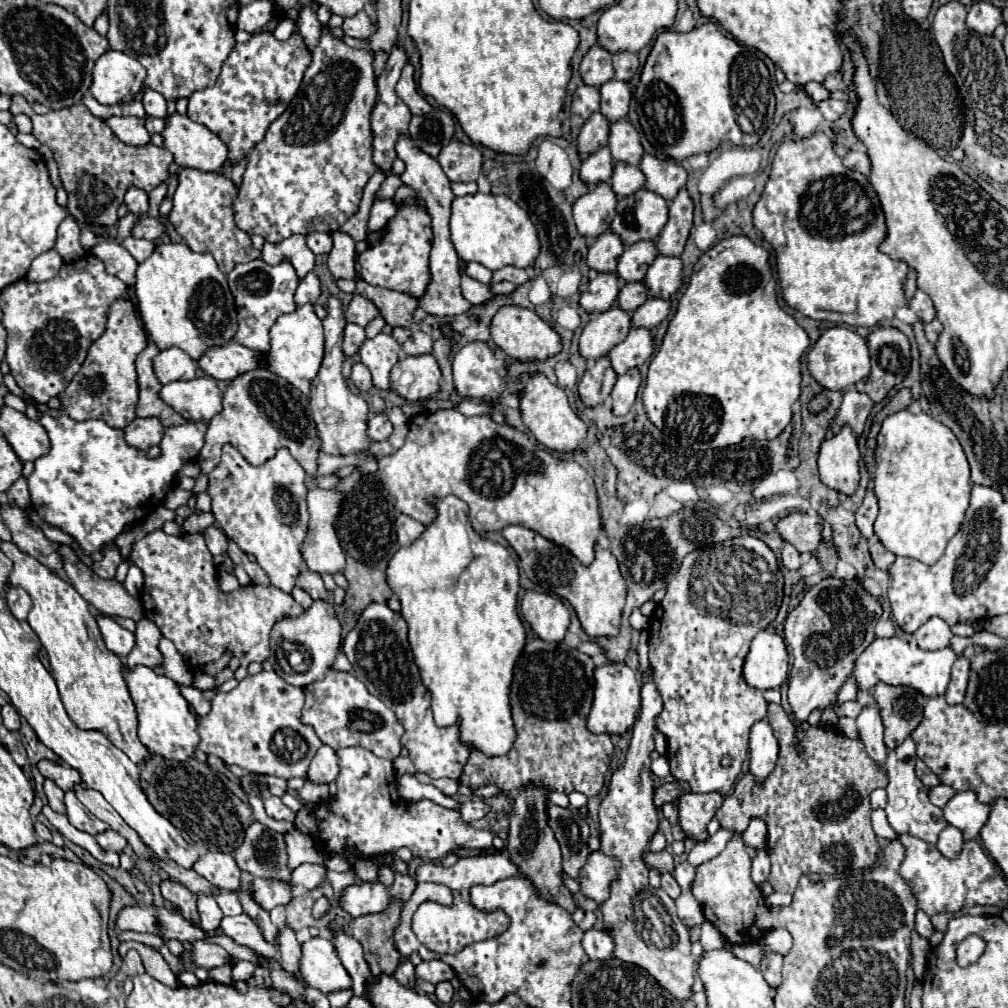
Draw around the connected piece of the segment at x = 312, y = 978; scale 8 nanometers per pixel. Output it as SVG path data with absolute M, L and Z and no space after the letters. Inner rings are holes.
M313 937L303 943L301 957L303 981L323 993L333 993L341 989L351 989L351 977L343 967L337 949L327 937Z

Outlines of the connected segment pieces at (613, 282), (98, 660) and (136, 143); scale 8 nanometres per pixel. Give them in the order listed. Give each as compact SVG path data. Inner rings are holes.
M597 273L591 281L587 291L581 295L581 307L585 311L607 311L615 305L617 295L621 289L621 279L615 273Z
M3 543L1 551L13 561L9 583L23 587L31 595L33 607L29 611L27 623L37 633L49 655L51 675L59 687L67 715L79 729L101 731L131 761L145 765L147 759L151 759L151 753L137 737L137 713L123 679L123 663L113 651L105 647L87 601L75 591L71 583L49 571L37 559L23 555L13 543Z
M111 117L107 119L107 125L115 131L115 135L131 145L131 147L143 147L147 143L151 143L151 133L145 129L145 121L143 119L135 119L135 117Z

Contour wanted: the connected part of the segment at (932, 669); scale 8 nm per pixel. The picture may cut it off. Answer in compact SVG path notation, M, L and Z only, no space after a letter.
M889 637L889 639L875 639L867 651L863 651L855 663L853 677L859 683L859 689L869 689L877 681L889 683L889 685L909 685L917 691L921 691L925 697L943 695L949 683L949 673L955 663L957 655L951 647L937 649L937 651L923 651L915 643L907 643L901 637Z

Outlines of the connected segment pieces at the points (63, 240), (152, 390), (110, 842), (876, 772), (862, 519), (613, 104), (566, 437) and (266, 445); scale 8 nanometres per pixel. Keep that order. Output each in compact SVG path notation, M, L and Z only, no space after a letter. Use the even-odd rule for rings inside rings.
M67 215L63 219L63 223L59 225L57 243L55 243L55 249L67 263L75 263L75 259L81 259L85 255L85 251L79 243L79 233L81 233L79 223L75 221L73 215Z
M149 341L145 351L137 357L137 375L139 375L139 403L137 403L137 417L157 417L163 427L185 423L185 419L169 407L161 397L161 383L153 371L153 357L159 353L159 347Z
M107 829L107 831L99 833L95 839L97 839L97 843L99 843L105 851L115 851L115 853L121 853L123 847L127 845L127 839L121 837L121 835L119 835L117 831L113 831L113 829Z
M769 703L767 721L781 747L777 765L763 781L757 781L751 773L737 781L733 795L715 813L721 827L743 833L755 817L767 825L773 891L793 893L801 873L833 875L845 869L871 867L879 843L871 829L869 793L887 785L885 771L867 755L859 739L849 739L837 727L807 725L797 729L777 703Z
M869 489L869 491L867 491L867 495L865 495L865 501L863 501L863 505L861 505L861 507L857 509L857 513L855 513L857 527L859 527L859 531L861 531L861 533L863 533L867 539L871 539L871 537L875 535L875 529L873 529L873 525L875 525L877 513L879 513L877 497L875 497L873 489Z
M611 79L601 85L601 113L611 121L619 121L627 117L629 103L631 103L631 87L627 81Z
M525 375L523 385L525 385L525 393L521 395L521 415L525 425L535 435L535 439L551 451L583 453L589 425L581 417L577 417L577 413L571 409L565 391L549 383L545 375L535 375L535 377Z
M265 367L239 375L239 379L233 379L233 383L227 387L223 395L223 411L211 419L205 435L205 447L199 455L203 477L197 479L193 493L205 489L201 481L205 481L205 477L221 463L221 449L227 443L233 445L253 467L263 465L275 457L281 447L287 447L299 465L305 467L309 477L317 475L317 455L321 451L321 441L311 415L309 397Z

